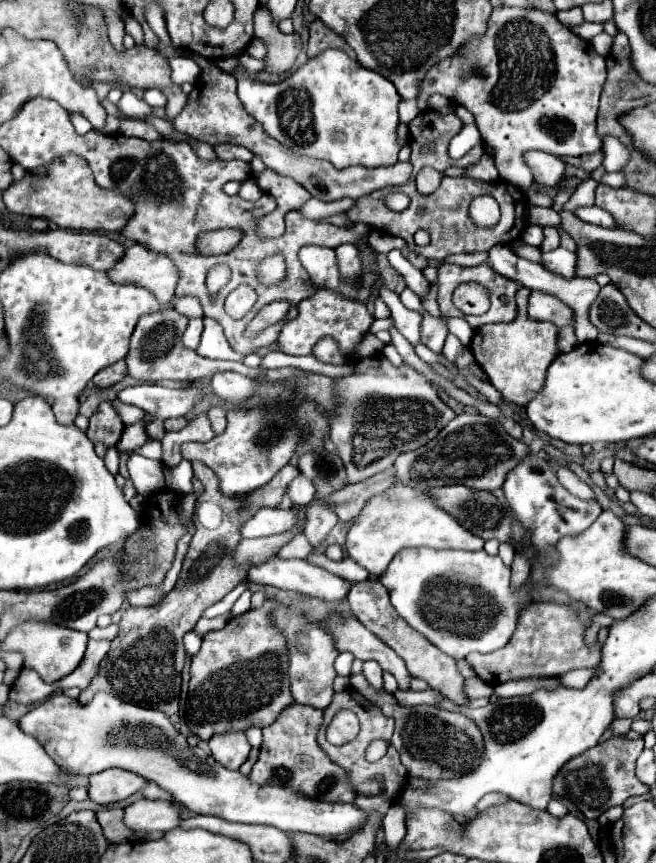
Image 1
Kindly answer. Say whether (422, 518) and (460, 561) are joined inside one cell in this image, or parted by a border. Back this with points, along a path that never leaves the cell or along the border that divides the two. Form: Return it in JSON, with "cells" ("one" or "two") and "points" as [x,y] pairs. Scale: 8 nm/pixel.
{"cells":"two","points":[[377,578],[385,572],[394,556],[397,556],[398,552],[401,552],[404,548],[428,547],[438,550],[454,549],[465,551],[483,549]]}

